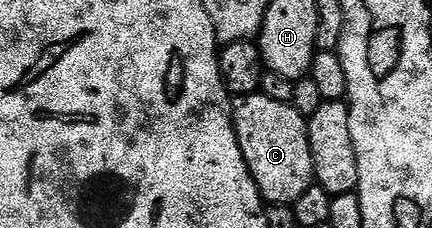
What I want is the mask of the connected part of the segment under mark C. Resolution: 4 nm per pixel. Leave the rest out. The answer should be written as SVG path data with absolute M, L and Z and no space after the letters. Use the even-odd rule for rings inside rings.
M258 93L234 99L233 121L243 159L264 203L291 206L301 192L310 188L315 177L307 131L308 119L303 118L290 102L269 100L269 96Z

